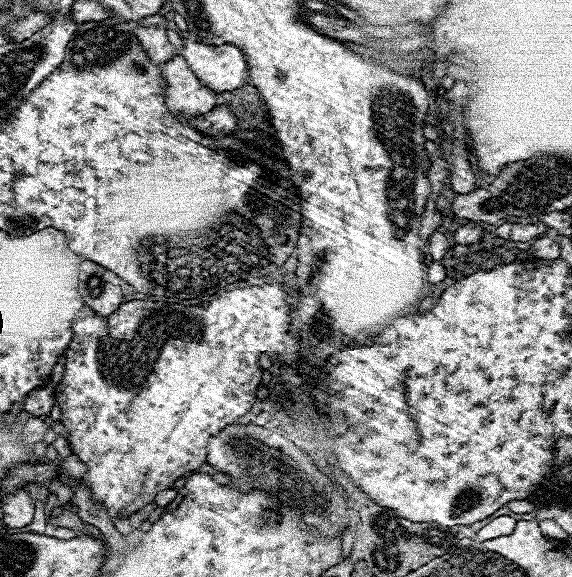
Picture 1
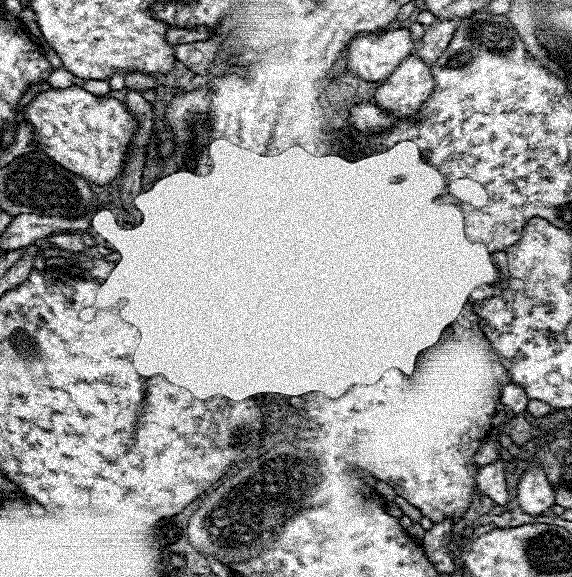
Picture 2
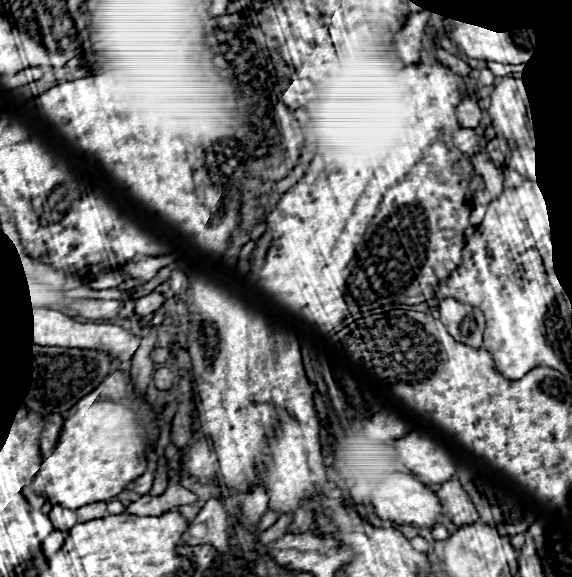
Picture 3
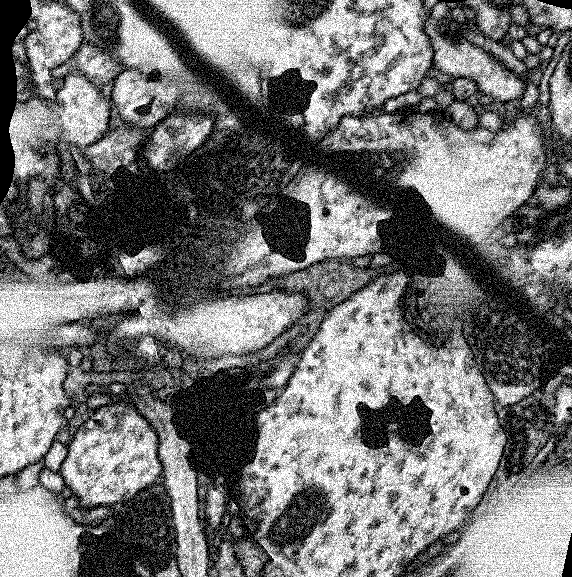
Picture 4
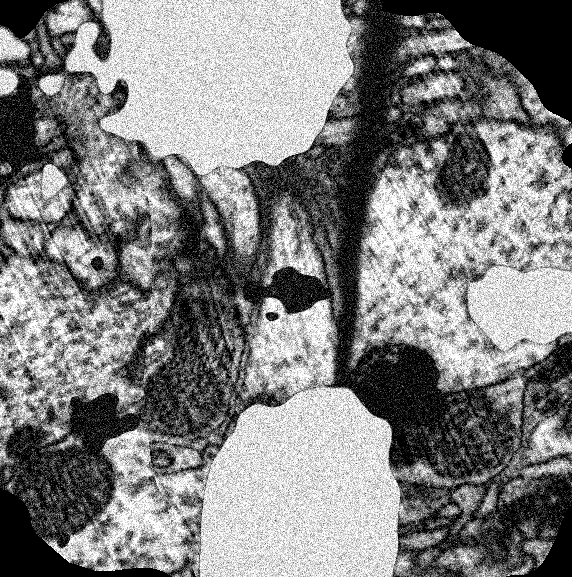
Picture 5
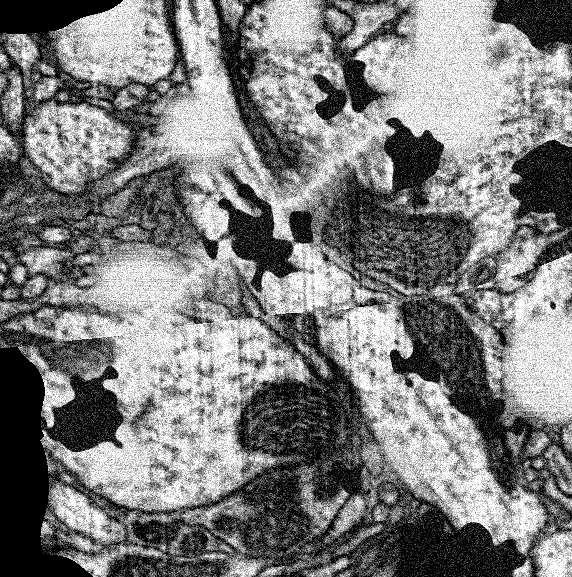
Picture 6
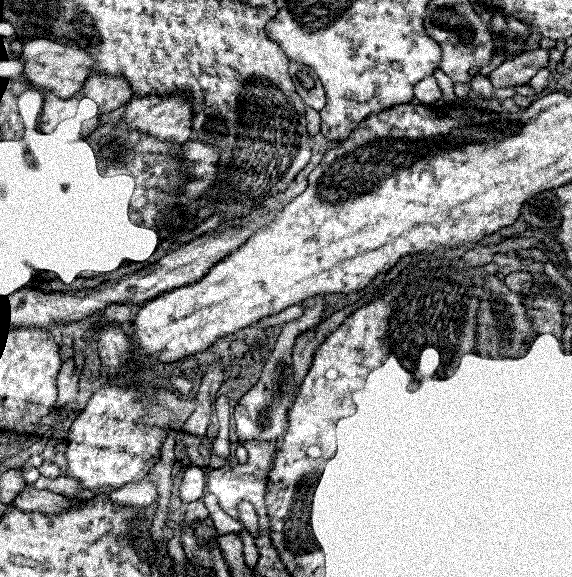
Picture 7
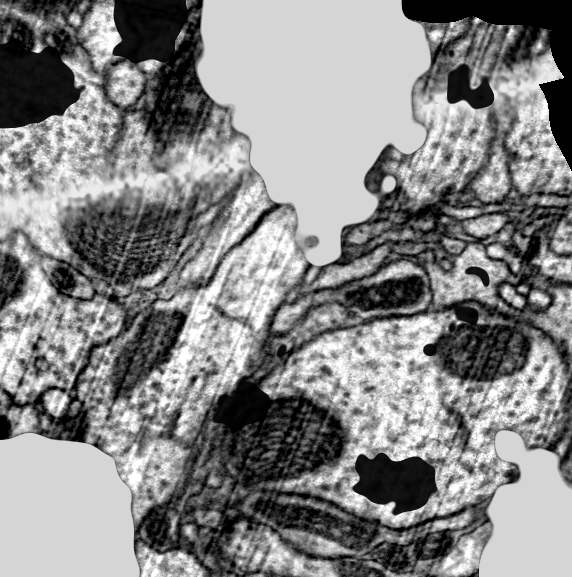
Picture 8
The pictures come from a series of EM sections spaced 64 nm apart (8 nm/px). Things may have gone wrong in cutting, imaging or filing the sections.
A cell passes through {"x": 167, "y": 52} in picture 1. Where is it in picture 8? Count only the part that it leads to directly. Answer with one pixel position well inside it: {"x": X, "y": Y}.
{"x": 124, "y": 84}

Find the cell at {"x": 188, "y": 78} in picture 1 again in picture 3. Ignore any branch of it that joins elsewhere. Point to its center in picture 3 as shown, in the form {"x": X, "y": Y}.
{"x": 424, "y": 450}

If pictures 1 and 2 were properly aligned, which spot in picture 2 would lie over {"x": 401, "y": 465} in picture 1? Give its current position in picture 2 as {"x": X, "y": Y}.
{"x": 154, "y": 473}

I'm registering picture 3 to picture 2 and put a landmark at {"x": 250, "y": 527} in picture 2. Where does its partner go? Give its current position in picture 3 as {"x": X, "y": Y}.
{"x": 239, "y": 62}

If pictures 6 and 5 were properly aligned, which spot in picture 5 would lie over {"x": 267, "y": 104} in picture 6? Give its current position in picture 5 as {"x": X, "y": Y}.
{"x": 170, "y": 188}

